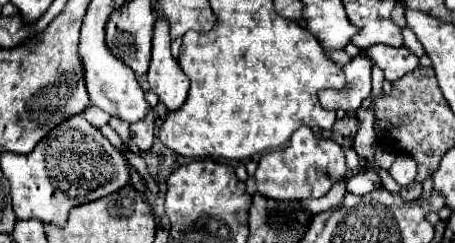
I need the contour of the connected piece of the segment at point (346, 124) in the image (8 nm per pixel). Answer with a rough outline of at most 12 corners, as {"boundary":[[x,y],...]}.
{"boundary":[[343,117],[333,127],[333,133],[353,137],[357,131],[355,117]]}

